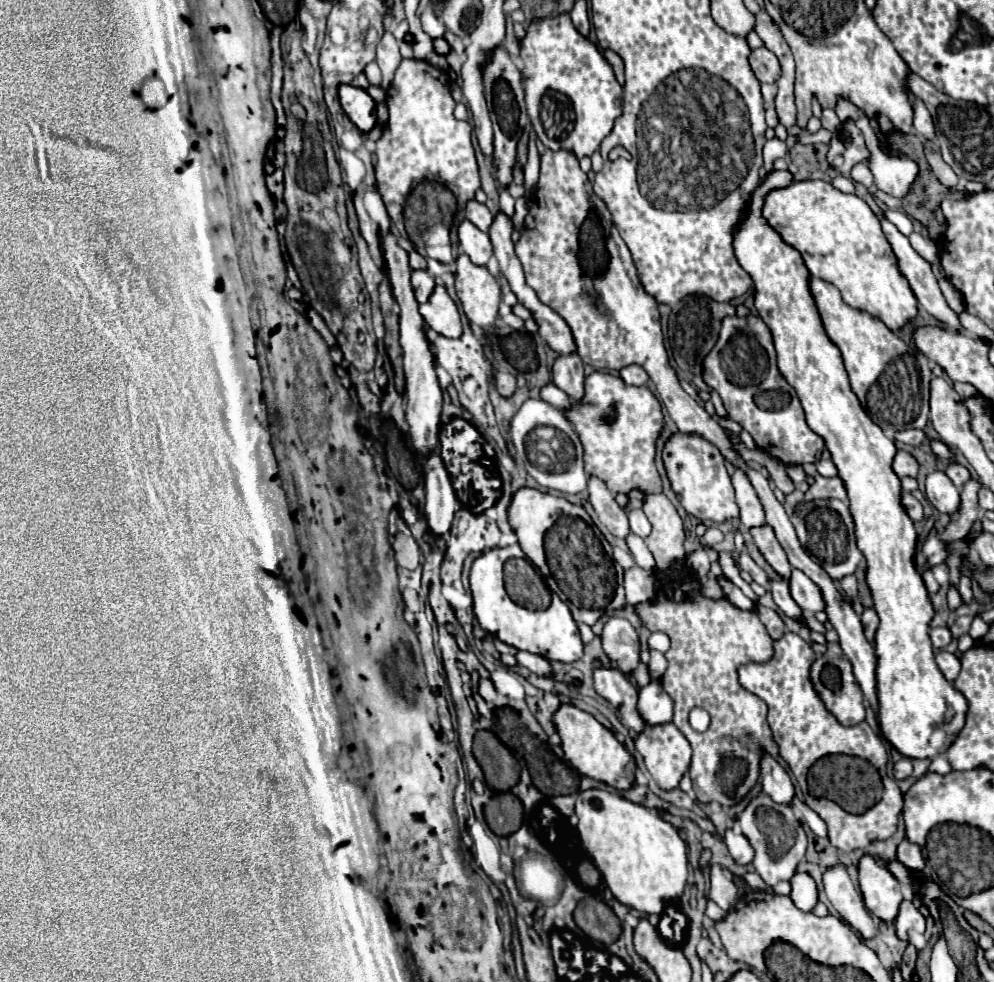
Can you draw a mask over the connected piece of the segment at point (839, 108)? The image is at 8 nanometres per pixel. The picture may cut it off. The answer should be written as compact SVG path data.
M840 99L840 101L838 101L838 105L836 105L836 115L838 115L838 119L840 119L840 121L848 121L848 119L856 121L856 119L862 115L862 111L860 111L860 109L856 109L856 105L852 105L850 101Z

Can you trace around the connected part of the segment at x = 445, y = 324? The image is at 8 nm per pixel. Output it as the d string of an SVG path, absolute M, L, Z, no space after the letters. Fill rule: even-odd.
M438 283L434 293L430 295L430 299L424 305L420 305L420 315L426 323L426 327L434 329L436 333L440 333L448 339L456 339L462 333L460 313L442 283Z

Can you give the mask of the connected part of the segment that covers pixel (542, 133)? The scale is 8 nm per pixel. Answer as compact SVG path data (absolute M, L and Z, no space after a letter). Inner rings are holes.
M568 13L554 15L544 21L534 21L526 31L528 35L520 41L520 57L524 61L522 75L528 115L536 135L552 151L574 151L578 159L592 155L600 147L602 139L612 131L614 119L622 113L622 87L618 85L612 67L596 49L596 45L574 29ZM550 89L568 97L570 109L574 111L572 129L560 129L558 139L550 139L540 121L542 97L550 93Z

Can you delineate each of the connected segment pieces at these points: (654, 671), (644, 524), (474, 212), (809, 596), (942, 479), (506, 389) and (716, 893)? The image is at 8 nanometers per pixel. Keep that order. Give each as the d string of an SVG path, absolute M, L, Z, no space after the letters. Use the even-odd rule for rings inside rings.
M650 651L650 663L648 663L648 673L650 673L650 679L652 681L660 681L664 671L668 667L668 661L664 657L664 653L660 651Z
M634 509L634 511L630 511L628 513L628 519L630 519L630 529L632 529L632 533L636 533L638 537L648 537L648 533L650 533L650 523L648 523L648 519L646 519L646 515L640 511L640 509Z
M476 199L468 201L468 205L466 205L466 219L472 221L482 231L488 231L488 227L492 225L492 213L488 211L486 205L478 203Z
M794 569L792 579L790 579L790 593L792 599L804 609L804 611L824 611L824 597L820 593L820 587L806 577L802 571Z
M934 471L926 477L926 499L940 511L960 509L960 489L952 485L944 471Z
M498 371L494 375L494 381L496 381L496 389L502 397L510 397L514 391L516 391L516 377L512 373L502 373Z
M712 865L712 871L710 871L710 897L724 911L732 909L732 905L736 905L736 901L740 899L740 893L734 881L722 873L720 865Z

